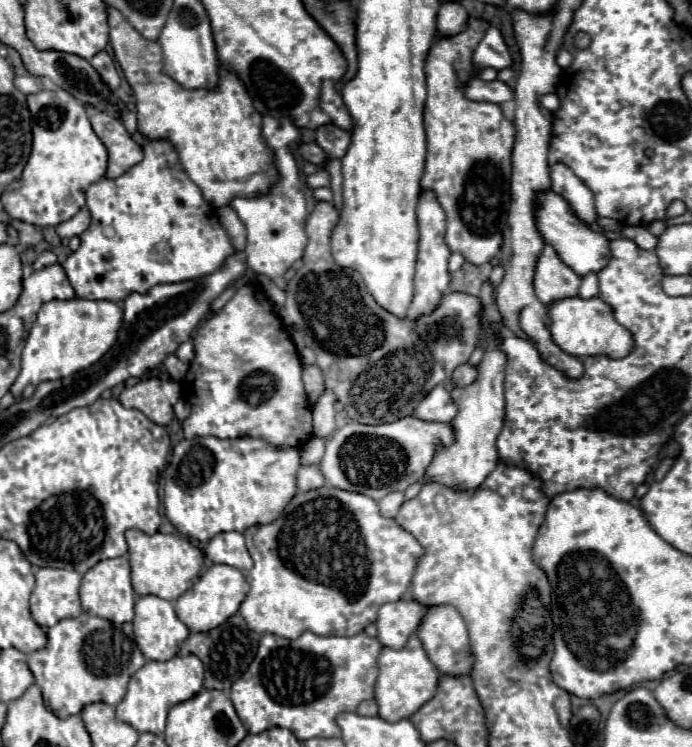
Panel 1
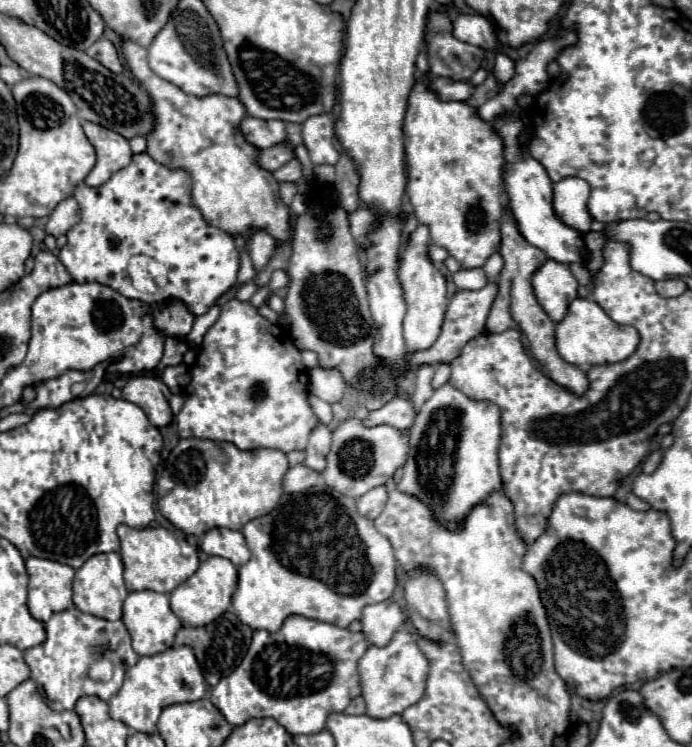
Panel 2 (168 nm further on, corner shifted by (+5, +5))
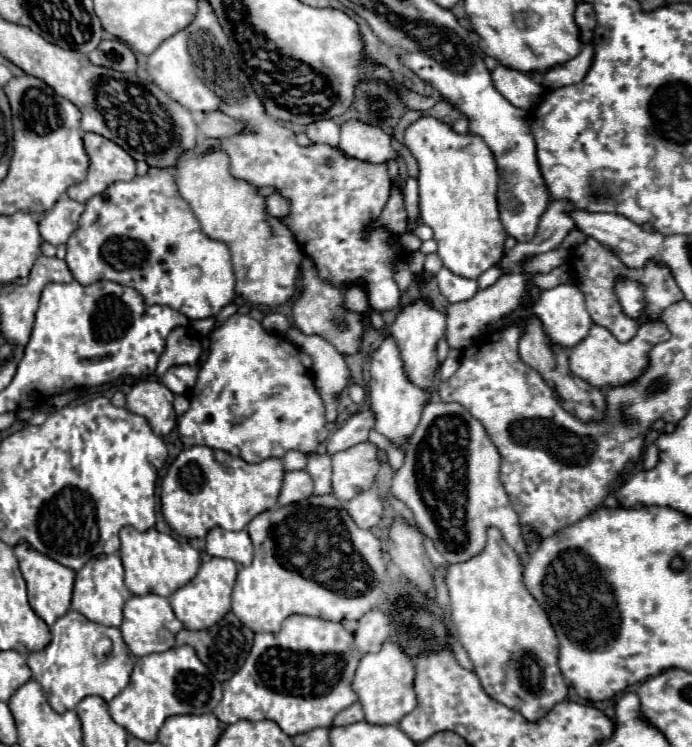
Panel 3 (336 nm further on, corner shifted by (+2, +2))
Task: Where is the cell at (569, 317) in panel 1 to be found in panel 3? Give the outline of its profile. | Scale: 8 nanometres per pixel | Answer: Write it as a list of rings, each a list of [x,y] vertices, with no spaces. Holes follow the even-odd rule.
[[[646,321],[640,325],[638,333],[634,339],[630,339],[628,343],[620,343],[616,341],[616,337],[600,327],[600,325],[592,325],[588,337],[570,349],[570,371],[584,379],[586,383],[590,383],[592,387],[604,389],[604,387],[620,387],[620,385],[628,385],[632,381],[636,381],[648,367],[648,353],[656,343],[662,343],[670,337],[668,327],[662,321]]]

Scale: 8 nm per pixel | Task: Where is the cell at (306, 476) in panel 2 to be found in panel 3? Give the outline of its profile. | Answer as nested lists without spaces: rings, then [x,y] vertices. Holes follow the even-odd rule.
[[[290,471],[284,475],[284,485],[278,497],[278,505],[290,505],[296,501],[304,501],[312,495],[314,485],[312,485],[312,477],[306,471]]]

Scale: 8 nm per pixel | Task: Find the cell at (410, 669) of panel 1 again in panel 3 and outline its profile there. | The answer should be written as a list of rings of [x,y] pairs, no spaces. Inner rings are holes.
[[[386,641],[378,653],[366,653],[360,659],[352,681],[352,689],[358,695],[366,721],[372,725],[398,725],[400,719],[416,707],[414,675],[416,671],[412,659],[390,641]]]

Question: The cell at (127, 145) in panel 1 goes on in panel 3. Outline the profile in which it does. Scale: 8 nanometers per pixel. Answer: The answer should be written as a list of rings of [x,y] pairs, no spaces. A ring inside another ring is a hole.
[[[84,133],[84,151],[90,159],[86,179],[66,189],[66,195],[78,203],[106,191],[116,181],[132,181],[136,177],[136,161],[116,143],[96,133]]]

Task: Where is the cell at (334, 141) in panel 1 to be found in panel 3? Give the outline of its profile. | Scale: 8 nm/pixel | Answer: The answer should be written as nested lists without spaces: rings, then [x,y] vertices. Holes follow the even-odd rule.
[[[324,119],[324,121],[310,123],[306,127],[306,135],[310,137],[312,143],[326,143],[326,145],[336,147],[338,137],[340,137],[340,127],[332,119]]]

